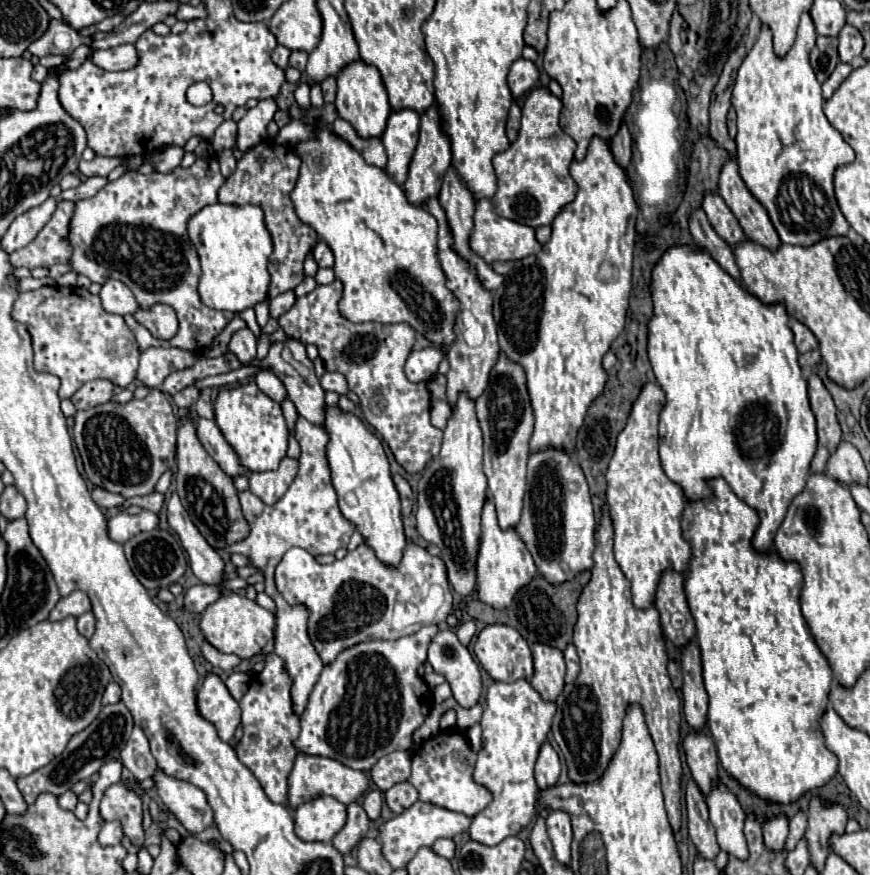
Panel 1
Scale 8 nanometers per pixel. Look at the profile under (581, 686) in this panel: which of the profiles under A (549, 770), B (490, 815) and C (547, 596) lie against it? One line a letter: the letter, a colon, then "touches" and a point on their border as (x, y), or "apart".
A: touches (554, 744)
B: touches (552, 721)
C: touches (576, 606)

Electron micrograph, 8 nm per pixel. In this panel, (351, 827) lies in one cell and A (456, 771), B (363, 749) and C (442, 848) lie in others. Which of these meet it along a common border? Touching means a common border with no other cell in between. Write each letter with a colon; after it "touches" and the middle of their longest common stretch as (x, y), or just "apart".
A: apart
B: apart
C: apart

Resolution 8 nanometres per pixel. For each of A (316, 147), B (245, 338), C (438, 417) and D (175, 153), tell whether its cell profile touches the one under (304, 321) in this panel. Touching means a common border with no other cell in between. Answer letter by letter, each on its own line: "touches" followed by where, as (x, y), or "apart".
A: touches (369, 321)
B: apart
C: touches (430, 420)
D: apart

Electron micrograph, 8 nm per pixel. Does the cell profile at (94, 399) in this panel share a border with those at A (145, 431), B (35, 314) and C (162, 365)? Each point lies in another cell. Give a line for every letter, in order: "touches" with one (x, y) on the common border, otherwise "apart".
A: touches (94, 406)
B: touches (94, 379)
C: apart

